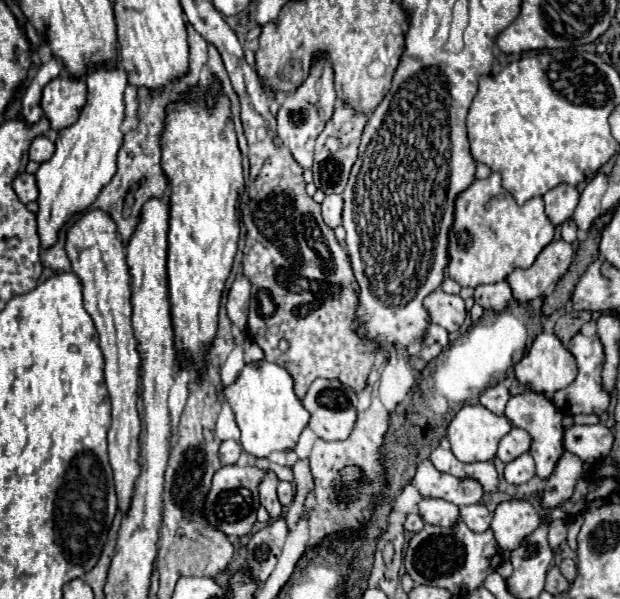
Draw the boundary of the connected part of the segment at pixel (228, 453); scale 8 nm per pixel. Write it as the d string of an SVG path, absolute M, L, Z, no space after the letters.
M224 441L220 445L220 463L222 465L234 465L240 455L240 443L238 441Z

